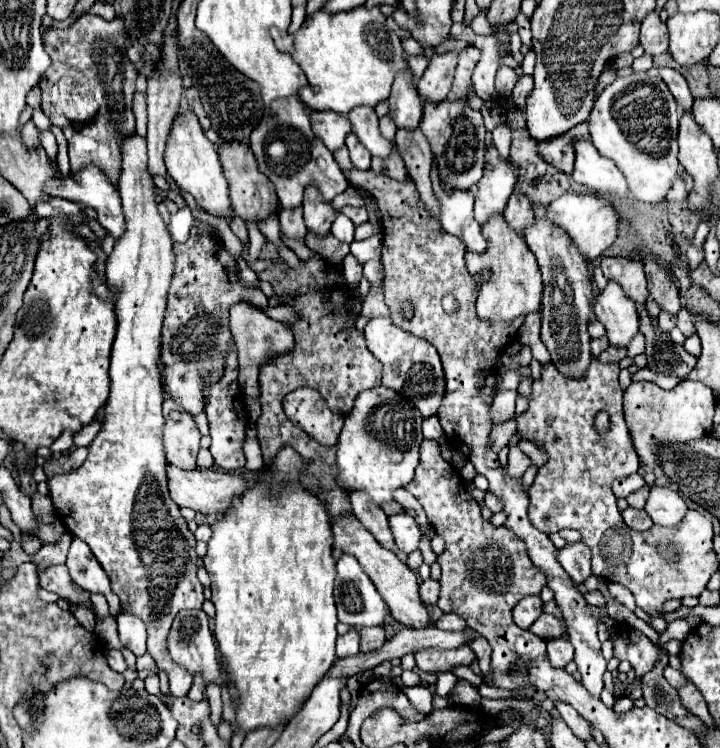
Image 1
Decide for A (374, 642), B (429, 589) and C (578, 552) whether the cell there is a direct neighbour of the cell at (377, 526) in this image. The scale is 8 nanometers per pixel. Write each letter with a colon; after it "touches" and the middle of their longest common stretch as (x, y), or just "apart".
A: apart
B: apart
C: apart

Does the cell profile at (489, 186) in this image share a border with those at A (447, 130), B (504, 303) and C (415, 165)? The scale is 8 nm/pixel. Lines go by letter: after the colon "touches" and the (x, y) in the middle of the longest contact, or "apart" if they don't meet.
A: touches (483, 168)
B: touches (491, 217)
C: apart

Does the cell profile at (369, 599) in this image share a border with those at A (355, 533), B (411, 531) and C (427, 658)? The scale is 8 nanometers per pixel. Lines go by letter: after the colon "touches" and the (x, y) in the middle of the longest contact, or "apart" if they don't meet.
A: touches (369, 579)
B: apart
C: apart

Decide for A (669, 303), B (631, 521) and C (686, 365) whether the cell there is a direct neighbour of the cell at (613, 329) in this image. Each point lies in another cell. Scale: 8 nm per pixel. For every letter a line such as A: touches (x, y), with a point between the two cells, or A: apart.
A: apart
B: apart
C: touches (639, 319)

